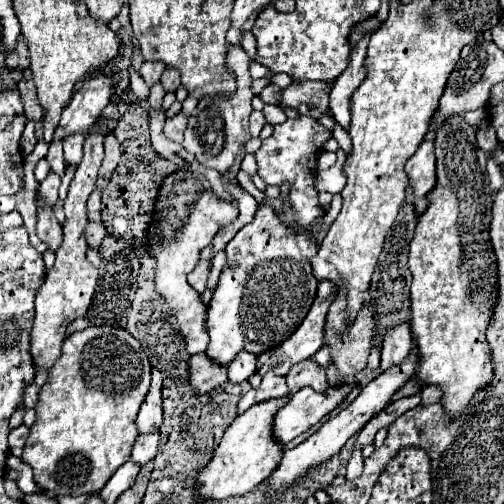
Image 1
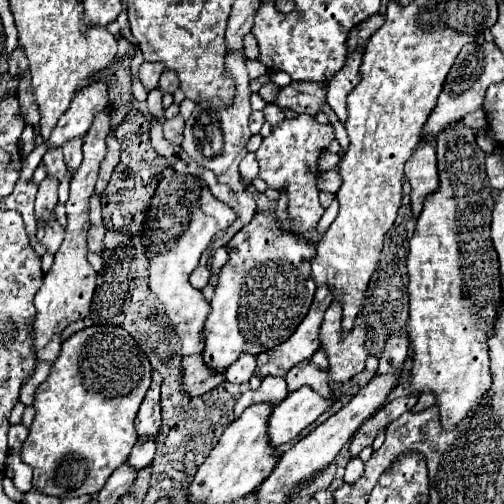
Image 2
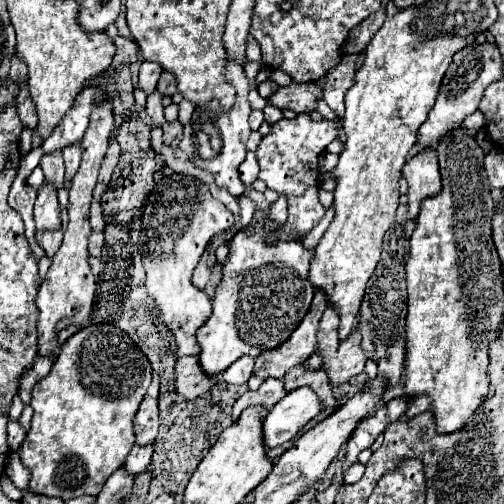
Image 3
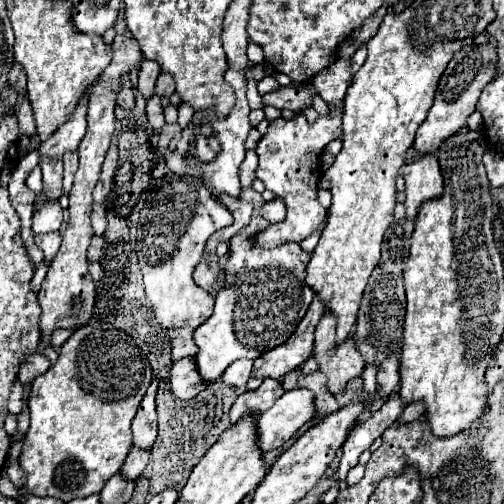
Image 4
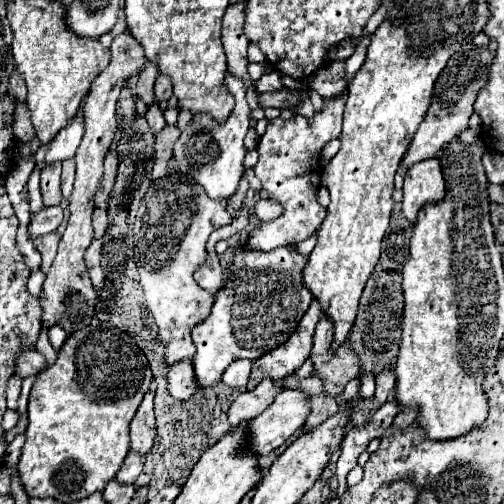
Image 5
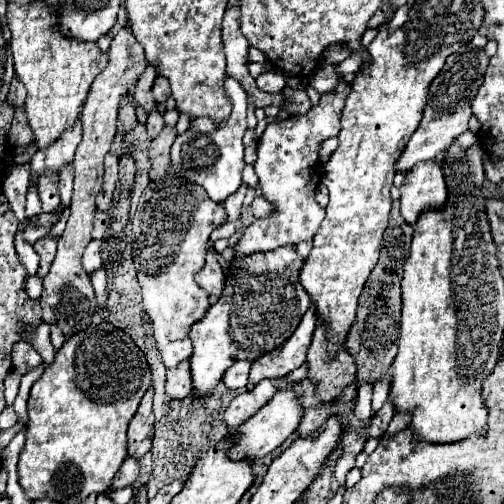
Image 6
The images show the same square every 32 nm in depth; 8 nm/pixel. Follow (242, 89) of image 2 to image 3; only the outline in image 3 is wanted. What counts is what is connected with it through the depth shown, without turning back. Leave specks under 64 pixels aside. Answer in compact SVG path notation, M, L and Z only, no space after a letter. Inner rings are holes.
M236 60L226 62L226 78L236 88L234 106L224 112L220 108L220 102L212 100L208 104L202 104L200 108L196 108L190 122L184 126L184 138L180 142L180 150L190 154L190 160L194 160L202 170L212 172L218 186L224 186L224 188L228 188L230 194L240 196L246 190L246 186L240 180L238 166L246 158L246 142L248 142L248 136L250 136L250 126L248 126L248 116L252 112L252 108L248 104L250 84L248 84L244 66Z

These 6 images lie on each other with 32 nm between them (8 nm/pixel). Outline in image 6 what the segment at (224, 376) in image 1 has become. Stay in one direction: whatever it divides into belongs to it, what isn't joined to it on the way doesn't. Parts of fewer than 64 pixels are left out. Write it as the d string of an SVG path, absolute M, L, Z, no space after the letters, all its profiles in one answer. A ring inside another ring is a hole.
M184 360L176 368L168 370L166 374L166 394L170 398L186 398L194 392L192 386L192 372L190 372L190 362Z

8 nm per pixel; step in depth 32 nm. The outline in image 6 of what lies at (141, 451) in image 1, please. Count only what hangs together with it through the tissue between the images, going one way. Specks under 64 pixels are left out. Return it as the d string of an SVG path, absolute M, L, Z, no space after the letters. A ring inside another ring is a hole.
M128 456L128 458L122 462L122 466L120 466L118 474L114 476L114 482L112 482L112 484L114 484L114 488L132 486L132 484L136 482L138 474L140 474L140 460L136 460L134 456Z

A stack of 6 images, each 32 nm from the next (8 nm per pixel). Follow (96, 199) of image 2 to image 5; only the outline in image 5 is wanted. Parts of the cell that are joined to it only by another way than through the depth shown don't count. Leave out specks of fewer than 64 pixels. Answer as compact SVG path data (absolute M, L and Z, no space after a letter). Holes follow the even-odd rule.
M94 208L92 224L94 224L94 238L102 238L104 232L106 232L106 228L108 228L108 216L106 216L106 210Z

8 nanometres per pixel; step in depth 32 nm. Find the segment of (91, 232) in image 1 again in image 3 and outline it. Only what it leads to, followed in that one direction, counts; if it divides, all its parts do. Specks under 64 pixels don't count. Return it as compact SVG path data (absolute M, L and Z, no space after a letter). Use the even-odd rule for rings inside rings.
M92 230L90 238L88 238L88 252L90 252L92 256L100 256L102 246L104 246L104 236L102 236L102 232Z

